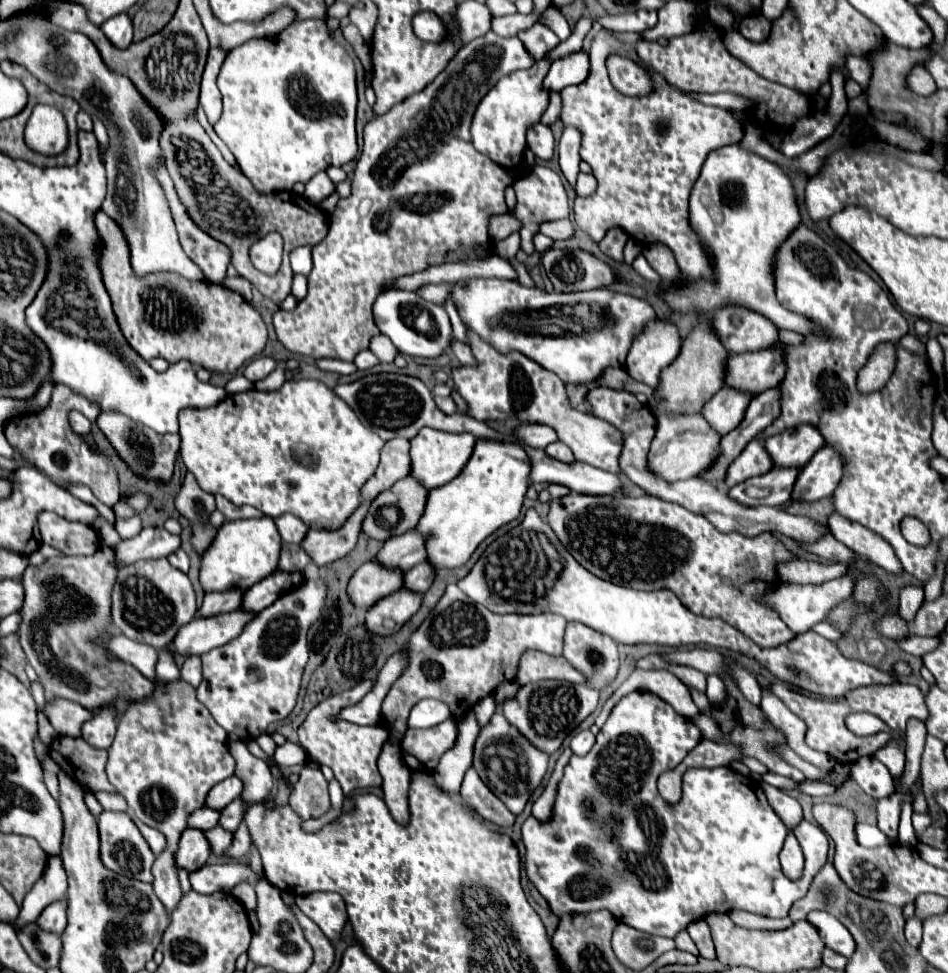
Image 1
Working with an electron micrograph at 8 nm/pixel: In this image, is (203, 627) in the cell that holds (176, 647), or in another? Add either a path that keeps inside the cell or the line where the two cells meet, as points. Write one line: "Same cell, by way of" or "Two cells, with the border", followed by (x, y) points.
Same cell, by way of (187, 634)

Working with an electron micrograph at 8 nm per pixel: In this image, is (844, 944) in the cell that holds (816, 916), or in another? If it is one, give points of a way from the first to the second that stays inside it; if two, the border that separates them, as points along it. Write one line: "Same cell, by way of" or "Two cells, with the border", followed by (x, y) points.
Same cell, by way of (848, 941), (845, 946)

